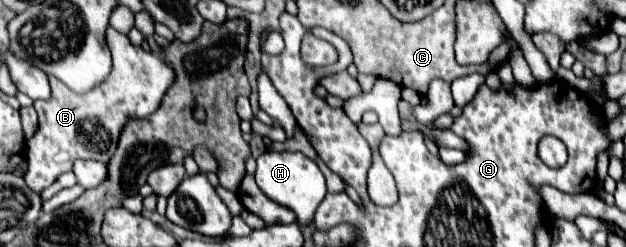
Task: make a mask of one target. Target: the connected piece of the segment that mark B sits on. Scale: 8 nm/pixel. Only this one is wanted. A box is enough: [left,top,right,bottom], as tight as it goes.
[25,26,175,192]

